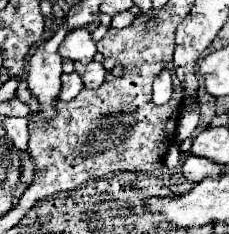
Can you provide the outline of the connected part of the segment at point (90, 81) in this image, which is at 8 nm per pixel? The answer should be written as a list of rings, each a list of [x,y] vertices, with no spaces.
[[[76,62],[74,70],[82,78],[86,88],[98,88],[104,82],[104,76],[106,76],[106,70],[104,70],[104,66],[100,62],[92,62],[92,64]]]

